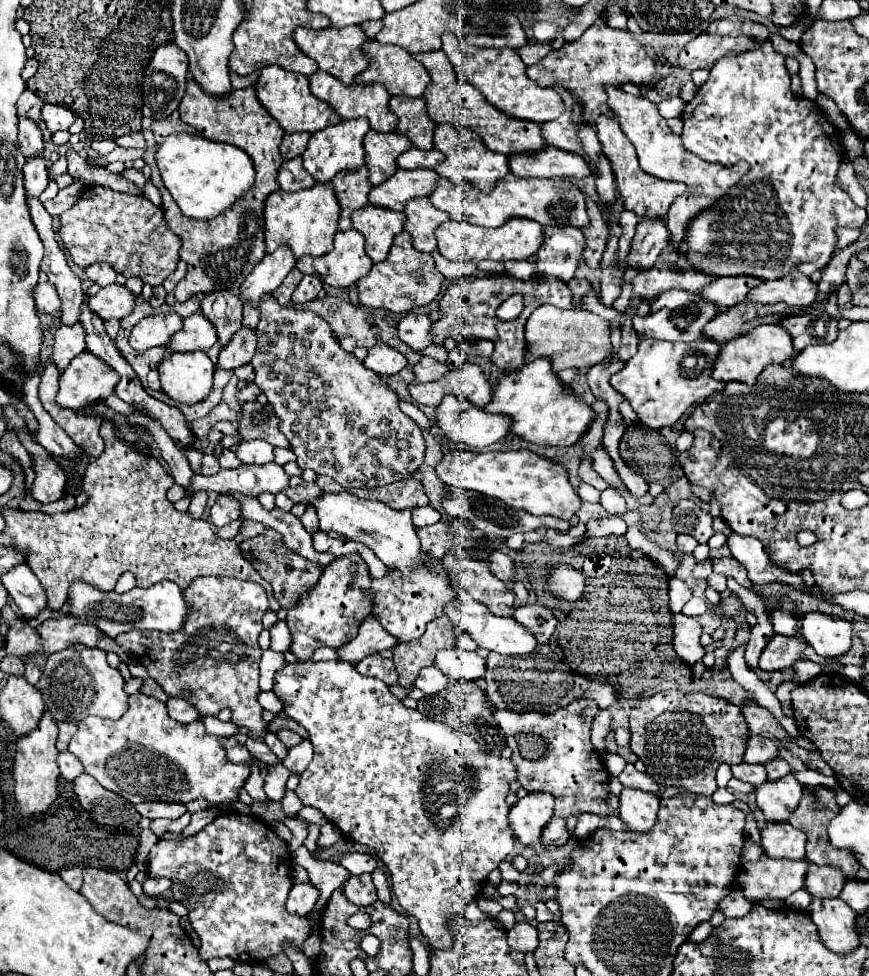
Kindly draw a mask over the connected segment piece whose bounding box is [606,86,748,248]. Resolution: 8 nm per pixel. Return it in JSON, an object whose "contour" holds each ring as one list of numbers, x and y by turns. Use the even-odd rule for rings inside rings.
{"contour":[[606,86,606,94,608,94,606,104,616,114,622,132,636,146,636,152,640,158,640,168,650,176,656,176,662,180,678,180,678,182,686,184,684,202,680,202,680,200,678,200,678,204,674,202,668,216,666,216,666,226,672,234,670,242,678,248,682,244,684,228,688,226,690,218,696,216,698,212,702,212,702,208,708,208,710,204,714,204,714,200,722,198,728,192,728,188,732,184,736,184,748,172,748,166,742,164,736,168,722,168,720,164,704,162,702,158,698,158,682,148,680,136,672,134,672,130,668,128,666,120,660,116,654,102,650,102,648,98,642,98,642,96,636,98,632,94,626,94,624,90,614,88,614,86]]}

